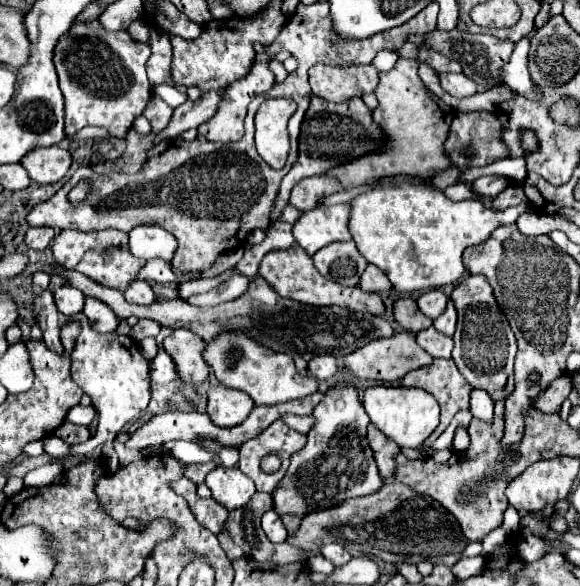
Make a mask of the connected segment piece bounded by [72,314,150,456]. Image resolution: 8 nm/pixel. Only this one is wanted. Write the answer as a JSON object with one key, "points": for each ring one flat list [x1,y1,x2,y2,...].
{"points":[[78,314,76,322,82,324,82,330,74,340,72,380,82,388,84,394,92,398,100,422,96,434,88,442,72,446,72,454,88,456,96,446,112,442,130,420,136,420,146,410,150,400,150,364,132,338,128,340,128,336,118,336,116,332,98,334,90,328,88,318,84,314]]}

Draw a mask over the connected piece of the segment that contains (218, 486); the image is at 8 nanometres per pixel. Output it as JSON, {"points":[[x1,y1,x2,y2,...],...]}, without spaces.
{"points":[[218,466,206,476,206,486,212,490,212,498,220,502,226,510,234,510,244,506,256,488,252,486,250,478,244,478,236,468]]}

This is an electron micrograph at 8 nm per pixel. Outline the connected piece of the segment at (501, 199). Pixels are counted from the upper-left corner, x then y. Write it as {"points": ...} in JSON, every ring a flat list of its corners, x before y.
{"points":[[506,188,506,190,502,190,494,200,492,200,492,206,496,208,496,210,504,210,504,208,508,208,508,206,520,206,520,204,524,204,526,202,526,196,524,196,524,192,520,190,520,188]]}

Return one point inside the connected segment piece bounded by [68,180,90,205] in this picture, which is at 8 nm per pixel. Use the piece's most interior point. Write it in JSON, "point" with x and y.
{"point":[78,194]}

